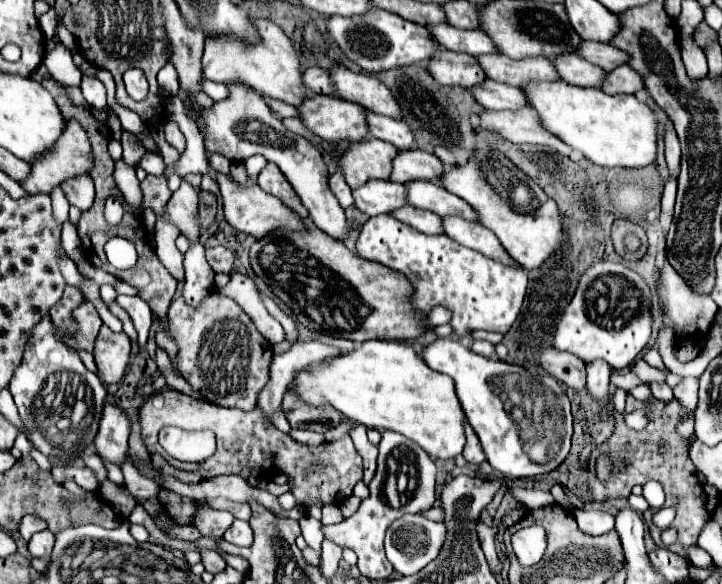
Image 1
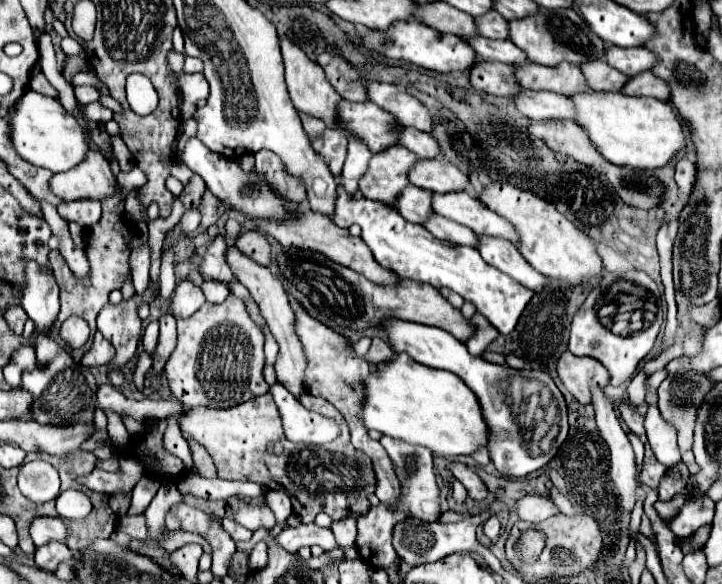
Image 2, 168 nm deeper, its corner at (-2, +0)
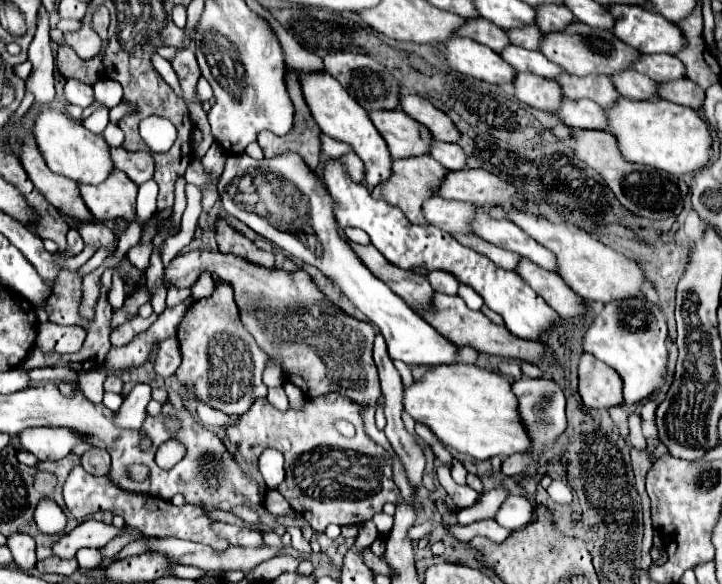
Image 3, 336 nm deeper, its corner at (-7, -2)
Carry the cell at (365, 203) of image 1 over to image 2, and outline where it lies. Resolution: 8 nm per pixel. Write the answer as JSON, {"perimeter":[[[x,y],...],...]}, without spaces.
{"perimeter":[[[409,185],[405,187],[405,191],[401,193],[397,205],[393,205],[407,221],[411,223],[419,223],[423,225],[435,211],[431,207],[431,199],[433,199],[433,193],[421,189],[421,187],[415,187],[415,185]]]}

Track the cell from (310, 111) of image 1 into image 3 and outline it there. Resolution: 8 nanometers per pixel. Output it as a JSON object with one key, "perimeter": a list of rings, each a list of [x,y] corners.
{"perimeter":[[[402,109],[398,111],[372,111],[368,113],[370,121],[386,141],[392,159],[416,157],[428,153],[430,131],[418,121],[408,117]]]}

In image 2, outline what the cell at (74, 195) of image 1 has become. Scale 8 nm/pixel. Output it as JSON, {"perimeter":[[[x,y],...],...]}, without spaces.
{"perimeter":[[[65,201],[57,211],[65,221],[75,221],[81,227],[91,227],[101,219],[101,203],[97,201]]]}

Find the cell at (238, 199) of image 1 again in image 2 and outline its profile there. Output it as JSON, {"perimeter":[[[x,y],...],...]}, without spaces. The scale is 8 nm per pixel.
{"perimeter":[[[307,211],[307,213],[297,213],[295,219],[289,219],[289,221],[259,221],[257,223],[261,227],[261,231],[265,231],[267,235],[275,237],[283,247],[295,247],[295,249],[309,249],[309,251],[315,251],[315,253],[323,253],[325,257],[329,257],[331,261],[339,263],[339,265],[345,265],[357,273],[361,273],[363,277],[367,277],[369,281],[377,283],[377,285],[397,285],[399,283],[399,277],[397,273],[381,267],[375,259],[373,259],[373,253],[369,251],[369,247],[365,245],[365,241],[361,237],[353,237],[347,229],[341,229],[337,227],[327,215],[323,213],[315,213],[315,211]]]}

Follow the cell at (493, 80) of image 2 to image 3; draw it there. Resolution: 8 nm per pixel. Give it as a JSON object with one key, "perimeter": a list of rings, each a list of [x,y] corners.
{"perimeter":[[[518,73],[512,81],[514,97],[520,103],[536,107],[540,111],[554,111],[560,105],[562,91],[554,79],[542,79],[534,73]]]}

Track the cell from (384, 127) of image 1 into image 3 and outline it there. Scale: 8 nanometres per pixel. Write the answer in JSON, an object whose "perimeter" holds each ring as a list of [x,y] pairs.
{"perimeter":[[[432,139],[428,147],[428,155],[432,155],[438,163],[442,163],[450,171],[458,171],[466,167],[466,155],[456,143],[442,143]]]}

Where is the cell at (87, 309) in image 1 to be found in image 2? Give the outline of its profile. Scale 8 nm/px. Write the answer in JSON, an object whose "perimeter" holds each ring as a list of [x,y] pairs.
{"perimeter":[[[97,331],[95,333],[95,341],[93,341],[93,349],[83,357],[83,365],[109,365],[109,361],[115,355],[115,347]]]}

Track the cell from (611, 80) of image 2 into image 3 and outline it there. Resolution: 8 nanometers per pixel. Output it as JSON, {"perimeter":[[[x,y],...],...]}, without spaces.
{"perimeter":[[[634,69],[618,71],[618,73],[614,73],[614,77],[610,77],[610,81],[614,81],[616,91],[626,99],[640,99],[642,101],[642,99],[656,97],[658,85],[650,77],[634,71]]]}

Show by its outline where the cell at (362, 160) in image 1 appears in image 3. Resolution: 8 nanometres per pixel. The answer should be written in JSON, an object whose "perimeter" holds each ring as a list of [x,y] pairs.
{"perimeter":[[[430,155],[398,159],[398,161],[392,163],[392,175],[390,175],[390,179],[382,181],[380,185],[376,185],[374,191],[372,191],[372,197],[374,199],[384,199],[384,201],[400,207],[404,211],[404,215],[408,217],[410,223],[414,223],[414,225],[426,225],[426,219],[422,215],[422,203],[428,197],[432,197],[432,189],[444,179],[446,173],[448,173],[448,169],[442,167]]]}

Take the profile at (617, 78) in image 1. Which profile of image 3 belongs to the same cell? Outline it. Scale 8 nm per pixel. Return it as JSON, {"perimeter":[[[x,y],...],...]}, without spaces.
{"perimeter":[[[682,77],[678,81],[674,79],[674,81],[660,83],[658,85],[658,97],[698,111],[702,107],[702,101],[704,101],[704,91],[696,83],[692,83],[690,79]]]}

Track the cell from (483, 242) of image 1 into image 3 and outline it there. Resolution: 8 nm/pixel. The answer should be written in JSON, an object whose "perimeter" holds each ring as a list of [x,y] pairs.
{"perimeter":[[[520,259],[516,273],[562,317],[576,317],[584,311],[584,303],[570,287],[562,281],[562,277],[554,271],[546,271],[528,259]]]}

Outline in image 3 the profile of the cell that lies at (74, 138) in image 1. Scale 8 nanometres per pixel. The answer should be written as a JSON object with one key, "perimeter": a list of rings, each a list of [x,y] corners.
{"perimeter":[[[114,169],[100,185],[78,183],[80,195],[94,215],[102,223],[112,223],[120,217],[136,221],[136,185],[118,169]]]}

